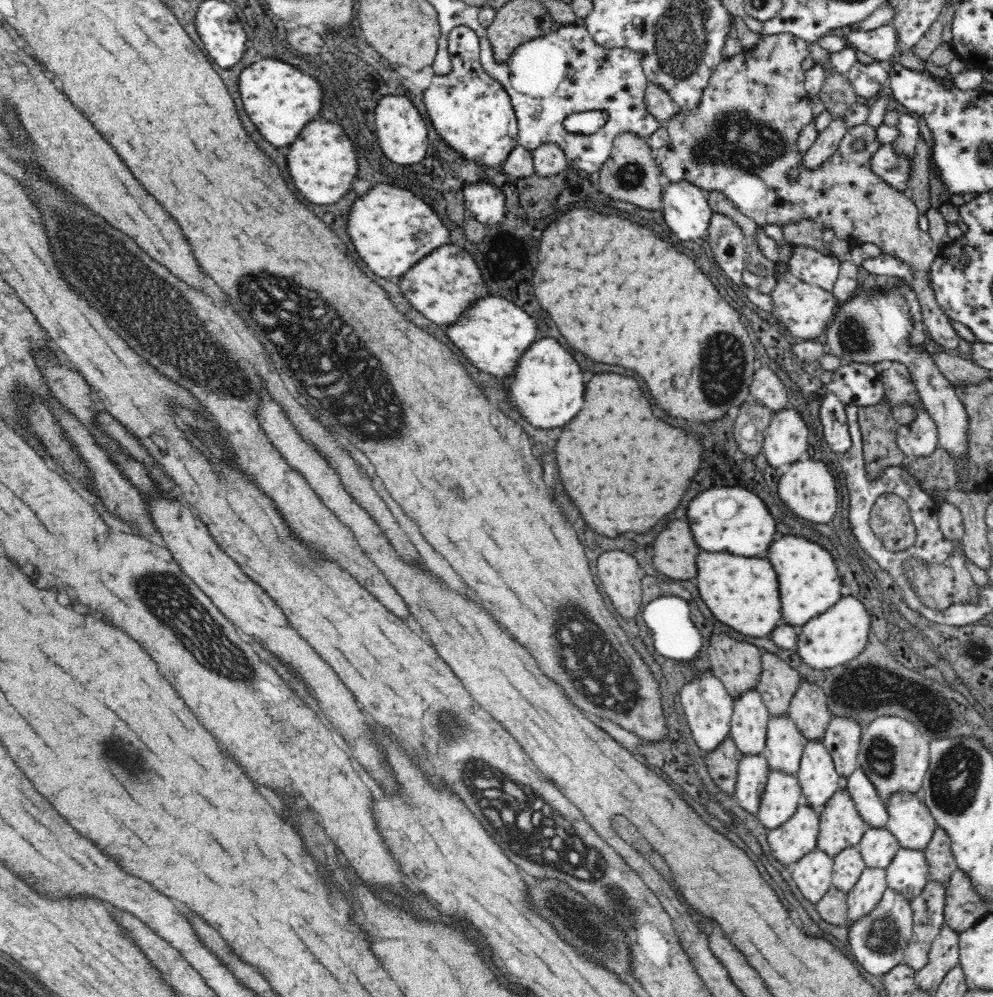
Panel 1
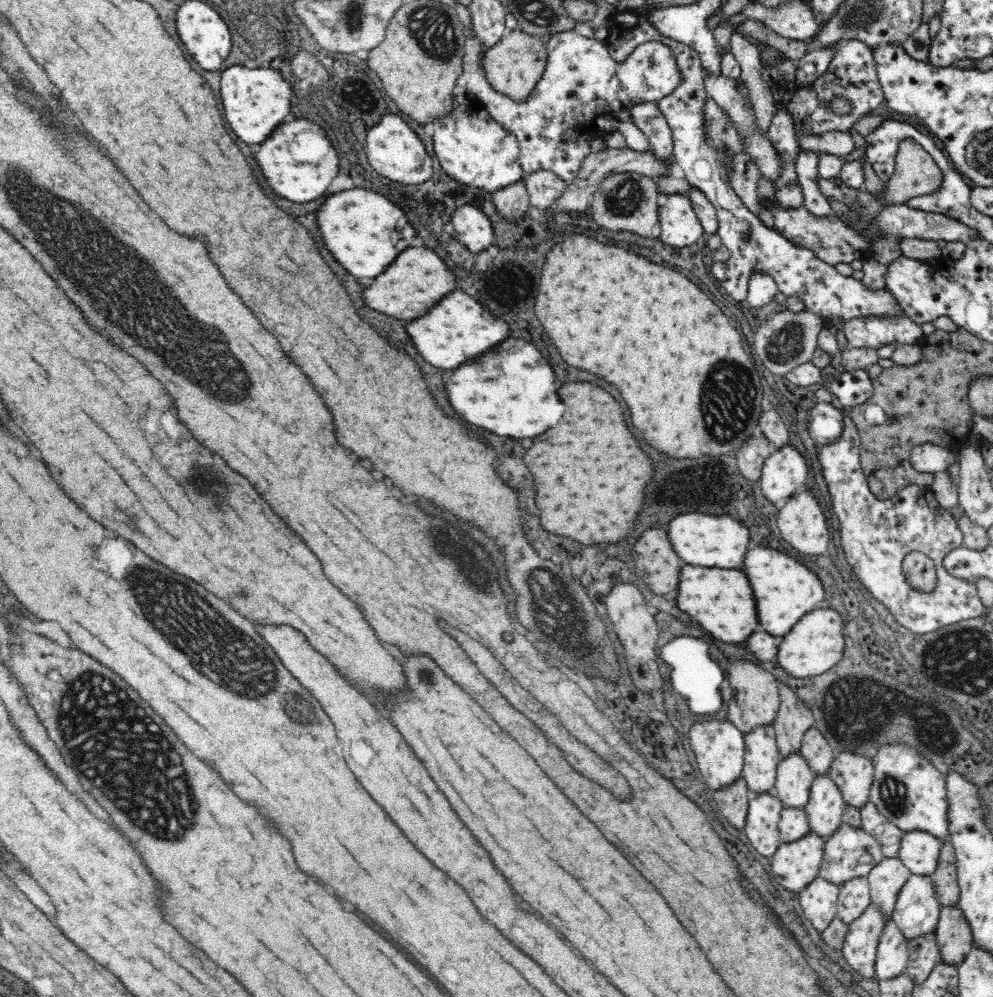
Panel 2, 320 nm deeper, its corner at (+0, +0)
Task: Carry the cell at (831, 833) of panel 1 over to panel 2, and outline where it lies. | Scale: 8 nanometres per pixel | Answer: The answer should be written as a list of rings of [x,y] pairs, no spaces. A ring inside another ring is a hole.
[[[842,822],[839,829],[825,840],[825,850],[822,865],[819,870],[819,878],[840,888],[846,882],[852,882],[856,878],[868,878],[869,872],[884,862],[880,843],[864,829],[854,828],[846,822]]]

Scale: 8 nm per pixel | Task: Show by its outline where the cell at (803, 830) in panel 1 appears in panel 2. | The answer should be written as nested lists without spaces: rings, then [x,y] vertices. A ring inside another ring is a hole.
[[[812,830],[796,842],[781,843],[770,859],[772,872],[780,886],[799,894],[819,878],[825,839]]]

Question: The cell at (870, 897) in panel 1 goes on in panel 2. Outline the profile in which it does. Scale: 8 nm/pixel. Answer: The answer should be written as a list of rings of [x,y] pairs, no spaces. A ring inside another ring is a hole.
[[[872,902],[862,916],[849,924],[841,952],[852,969],[864,979],[877,978],[875,960],[884,927],[884,917]]]

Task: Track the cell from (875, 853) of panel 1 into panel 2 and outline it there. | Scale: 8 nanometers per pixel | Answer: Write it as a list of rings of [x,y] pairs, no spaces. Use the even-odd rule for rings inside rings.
[[[885,858],[884,862],[880,862],[869,872],[867,880],[871,902],[883,915],[885,925],[892,921],[898,895],[910,876],[908,868],[896,858]]]

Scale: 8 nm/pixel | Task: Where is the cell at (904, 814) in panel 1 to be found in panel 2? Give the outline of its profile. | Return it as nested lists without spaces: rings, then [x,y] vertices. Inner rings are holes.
[[[922,831],[904,833],[899,860],[916,876],[932,876],[940,858],[943,842]]]

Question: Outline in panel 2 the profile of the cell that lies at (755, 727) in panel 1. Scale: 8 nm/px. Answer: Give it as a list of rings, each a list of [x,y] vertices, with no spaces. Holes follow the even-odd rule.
[[[773,725],[744,735],[745,753],[741,772],[752,795],[773,792],[781,756]]]

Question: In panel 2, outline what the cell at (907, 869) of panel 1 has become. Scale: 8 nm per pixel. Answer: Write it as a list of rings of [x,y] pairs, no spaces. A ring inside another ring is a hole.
[[[911,874],[898,895],[892,920],[905,938],[912,940],[935,932],[941,907],[931,876]]]

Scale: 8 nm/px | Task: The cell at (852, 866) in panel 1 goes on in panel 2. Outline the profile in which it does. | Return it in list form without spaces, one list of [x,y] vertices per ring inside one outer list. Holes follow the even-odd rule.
[[[867,878],[846,882],[839,888],[837,917],[849,926],[866,912],[870,903],[871,890]]]

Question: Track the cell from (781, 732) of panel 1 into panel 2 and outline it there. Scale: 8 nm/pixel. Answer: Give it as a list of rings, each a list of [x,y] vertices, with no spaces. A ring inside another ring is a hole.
[[[794,753],[781,758],[773,793],[783,807],[804,809],[809,801],[810,787],[816,778],[802,754]]]

